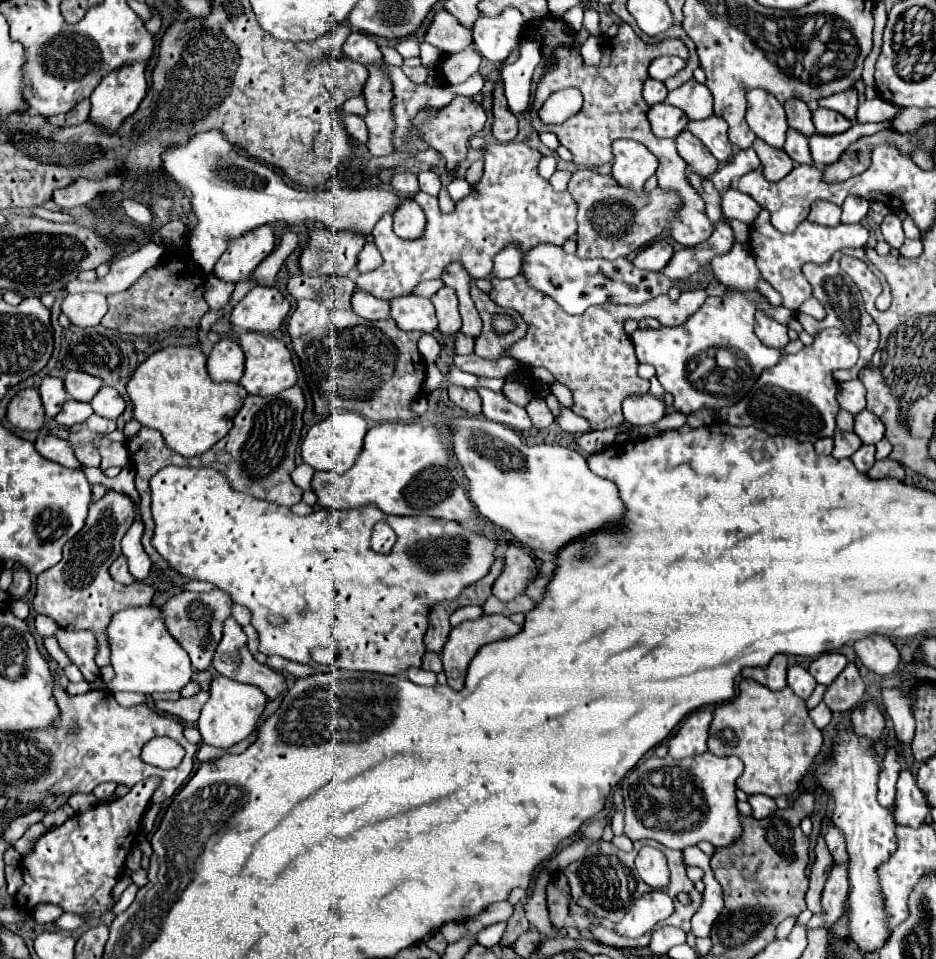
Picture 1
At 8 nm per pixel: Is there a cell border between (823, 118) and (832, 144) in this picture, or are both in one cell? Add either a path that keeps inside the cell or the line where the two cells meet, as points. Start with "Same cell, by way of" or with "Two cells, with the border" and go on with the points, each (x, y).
Two cells, with the border (815, 132), (825, 136), (837, 135), (843, 133), (844, 131), (848, 131), (848, 129), (851, 129), (853, 127), (853, 122)

